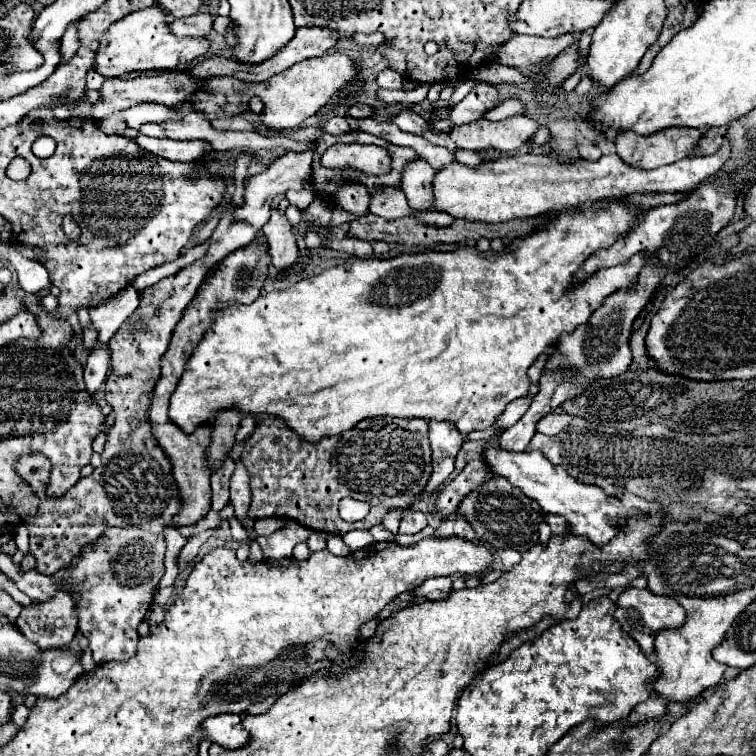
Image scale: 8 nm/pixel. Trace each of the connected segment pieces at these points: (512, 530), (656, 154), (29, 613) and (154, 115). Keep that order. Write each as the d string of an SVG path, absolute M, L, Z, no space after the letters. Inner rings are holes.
M492 477L472 493L468 493L456 509L456 517L464 517L476 531L478 541L492 545L494 549L528 551L530 545L538 543L538 523L542 517L530 507L530 499L510 485L504 477Z
M664 129L656 137L636 137L636 133L616 135L616 155L632 167L656 169L688 157L698 139L698 129Z
M60 591L50 601L24 607L16 627L42 649L68 645L78 629L72 595Z
M136 105L132 109L122 111L120 119L132 127L138 129L142 123L162 123L168 119L182 119L184 113L180 109L164 107L164 105Z

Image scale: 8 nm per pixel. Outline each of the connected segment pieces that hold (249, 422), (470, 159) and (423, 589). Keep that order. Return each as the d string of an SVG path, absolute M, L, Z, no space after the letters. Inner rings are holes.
M247 415L241 420L239 430L236 434L236 443L243 442L255 429L257 423L252 415Z
M458 149L458 163L464 163L464 165L478 165L482 159L476 151L470 151L470 149Z
M436 577L432 581L426 581L426 585L420 585L420 589L414 589L414 593L418 597L426 597L426 599L448 599L448 595L452 593L452 579L448 577Z

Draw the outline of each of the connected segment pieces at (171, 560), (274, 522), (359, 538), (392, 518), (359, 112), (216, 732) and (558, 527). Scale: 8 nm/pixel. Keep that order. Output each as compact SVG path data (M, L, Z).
M166 529L164 537L166 537L166 543L168 543L168 549L166 549L166 573L164 573L158 589L174 585L174 579L178 575L178 557L180 557L182 547L186 545L186 539L180 533L176 533L176 529Z
M264 517L264 519L256 519L254 523L254 531L256 535L272 535L276 529L280 529L286 523L286 519L280 517Z
M348 531L342 535L344 543L352 549L352 551L358 551L358 549L364 549L368 545L374 543L374 537L370 535L370 531Z
M396 509L396 513L388 513L388 517L382 521L382 525L384 525L394 537L398 535L398 523L400 523L402 515L404 515L404 513L400 513L400 509Z
M356 105L356 107L348 107L348 115L354 119L366 119L366 117L374 117L376 109L370 105Z
M232 713L210 717L208 721L204 721L202 731L208 739L212 739L218 745L224 745L226 749L240 749L250 741L248 731L242 727L242 719Z
M553 514L546 515L545 522L550 526L553 535L559 535L567 526L566 519Z

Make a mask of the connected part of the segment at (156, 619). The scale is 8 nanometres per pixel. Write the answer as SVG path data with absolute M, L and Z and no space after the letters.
M153 603L146 615L146 619L150 625L159 625L164 620L164 616L164 609L158 604Z

